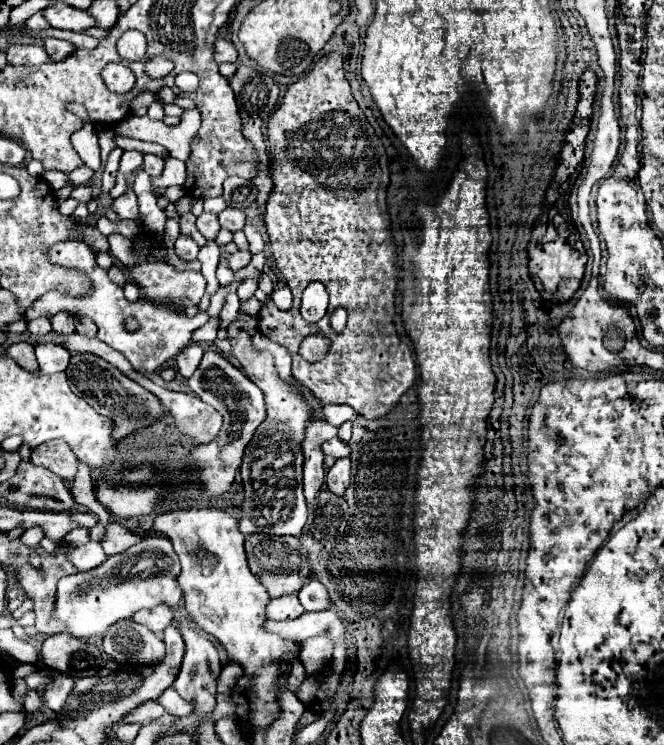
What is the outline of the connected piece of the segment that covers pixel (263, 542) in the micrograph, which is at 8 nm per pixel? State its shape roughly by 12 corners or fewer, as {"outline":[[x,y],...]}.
{"outline":[[253,534],[251,572],[271,598],[297,594],[311,574],[299,538]]}

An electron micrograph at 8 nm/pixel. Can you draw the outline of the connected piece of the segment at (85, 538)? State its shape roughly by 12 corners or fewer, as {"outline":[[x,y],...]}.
{"outline":[[75,528],[65,536],[69,546],[77,548],[89,542],[85,528]]}

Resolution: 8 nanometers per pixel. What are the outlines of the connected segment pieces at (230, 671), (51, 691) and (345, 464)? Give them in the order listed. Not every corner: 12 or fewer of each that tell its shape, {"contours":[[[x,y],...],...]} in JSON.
{"contours":[[[227,664],[219,674],[217,690],[229,692],[235,686],[239,664]],[[73,678],[49,680],[43,702],[59,712],[73,688]],[[341,458],[327,472],[327,488],[343,496],[351,482],[351,460]]]}

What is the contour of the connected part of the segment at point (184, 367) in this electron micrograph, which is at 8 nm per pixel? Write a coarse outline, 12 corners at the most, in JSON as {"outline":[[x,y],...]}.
{"outline":[[191,342],[175,356],[179,374],[189,378],[197,370],[203,348]]}

